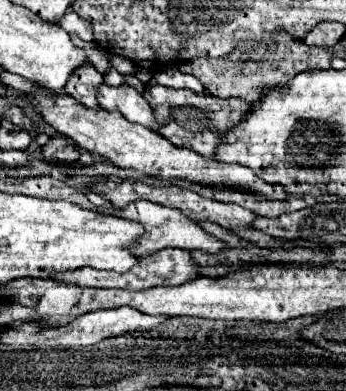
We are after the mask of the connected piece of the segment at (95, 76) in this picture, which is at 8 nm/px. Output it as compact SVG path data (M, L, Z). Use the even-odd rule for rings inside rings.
M89 63L87 67L81 67L79 71L75 71L75 75L71 75L71 79L65 85L65 91L85 107L93 109L99 107L95 95L101 83L103 83L103 75Z

